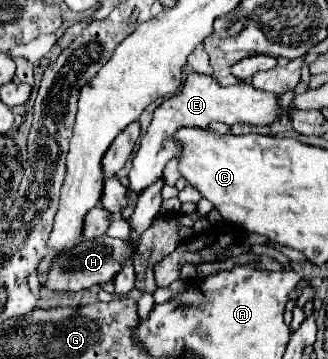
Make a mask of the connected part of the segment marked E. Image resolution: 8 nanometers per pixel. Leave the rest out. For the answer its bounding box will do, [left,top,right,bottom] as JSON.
[128,74,286,192]

